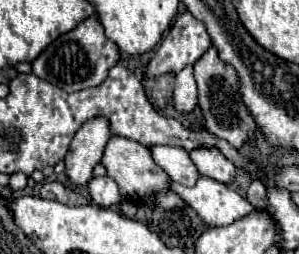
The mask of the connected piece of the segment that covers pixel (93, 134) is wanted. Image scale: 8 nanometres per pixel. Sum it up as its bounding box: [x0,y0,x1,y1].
[65,116,111,186]

